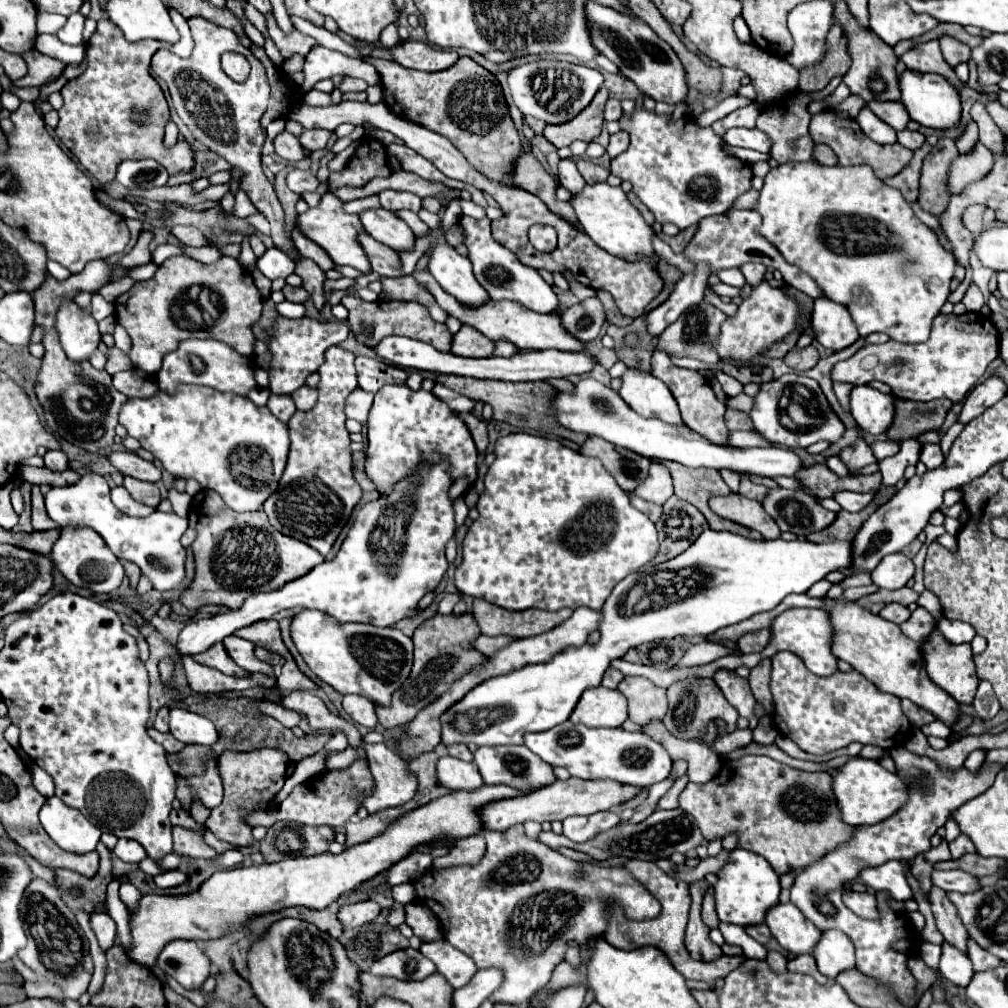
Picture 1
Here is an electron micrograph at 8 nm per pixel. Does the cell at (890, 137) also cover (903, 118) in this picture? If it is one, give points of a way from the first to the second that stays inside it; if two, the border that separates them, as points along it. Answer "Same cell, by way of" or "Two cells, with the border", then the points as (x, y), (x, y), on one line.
Two cells, with the border (866, 106), (881, 121), (888, 123), (898, 132)

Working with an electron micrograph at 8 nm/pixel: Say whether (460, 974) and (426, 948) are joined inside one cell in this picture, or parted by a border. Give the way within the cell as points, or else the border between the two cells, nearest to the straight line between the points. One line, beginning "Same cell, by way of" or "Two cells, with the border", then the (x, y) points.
Same cell, by way of (446, 962)

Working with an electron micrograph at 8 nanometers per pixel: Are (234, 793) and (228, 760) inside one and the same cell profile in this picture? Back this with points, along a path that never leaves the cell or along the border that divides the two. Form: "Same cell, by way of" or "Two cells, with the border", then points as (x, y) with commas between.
Same cell, by way of (228, 778)

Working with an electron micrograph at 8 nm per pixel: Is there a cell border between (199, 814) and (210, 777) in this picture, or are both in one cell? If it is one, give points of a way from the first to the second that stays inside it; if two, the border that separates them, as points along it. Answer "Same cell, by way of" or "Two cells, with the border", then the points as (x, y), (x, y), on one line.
Two cells, with the border (190, 810), (190, 804), (192, 804), (192, 800), (194, 800), (194, 798), (199, 798), (210, 810)

